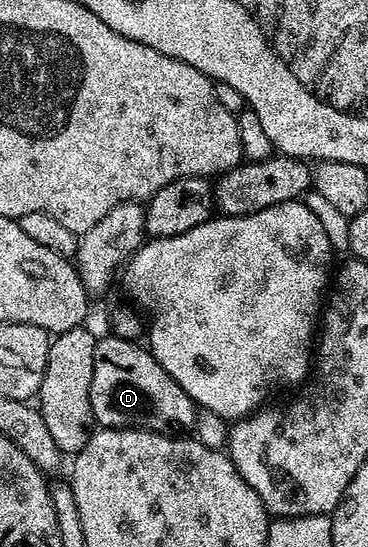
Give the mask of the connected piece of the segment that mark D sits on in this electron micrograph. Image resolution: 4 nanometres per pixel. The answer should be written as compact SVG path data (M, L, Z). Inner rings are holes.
M101 335L94 350L94 378L90 382L93 421L102 428L141 428L147 432L184 434L195 425L198 405L162 370L147 347L136 340Z

